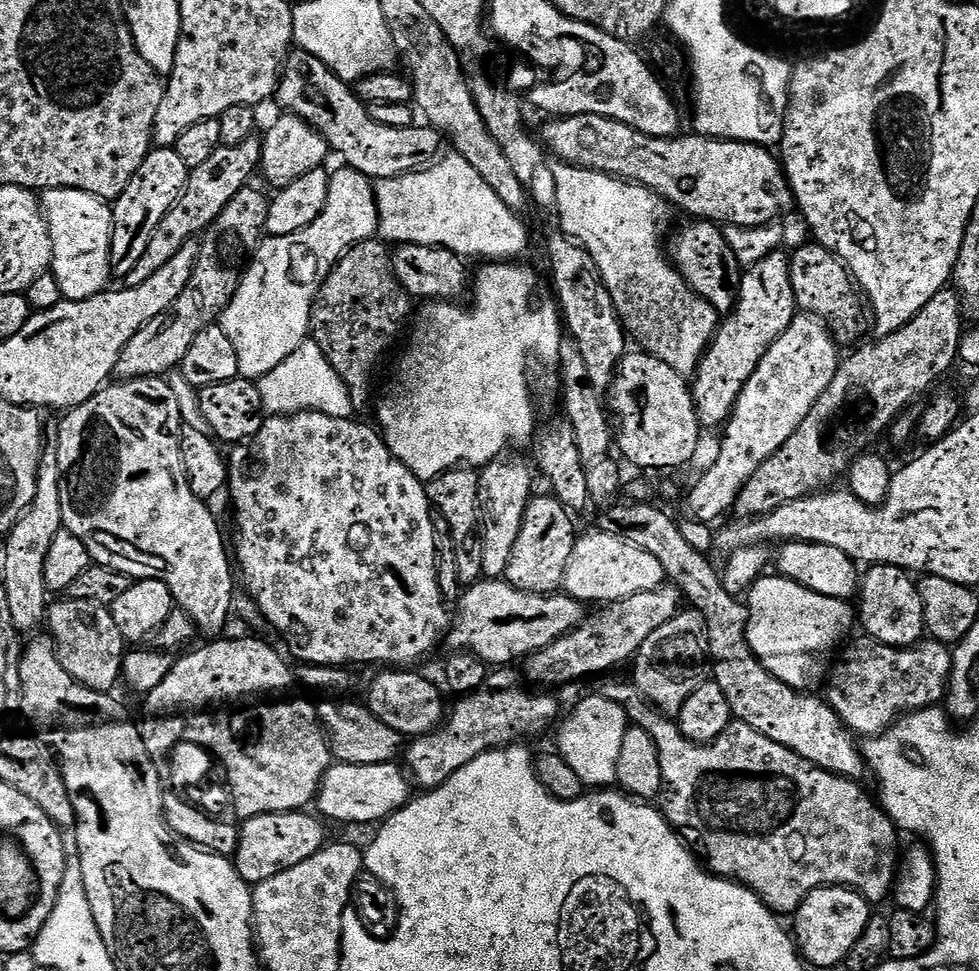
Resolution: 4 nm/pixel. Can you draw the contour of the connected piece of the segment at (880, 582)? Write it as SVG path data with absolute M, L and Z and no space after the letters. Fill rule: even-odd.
M873 564L863 573L858 589L858 624L869 632L873 641L889 644L892 648L910 648L919 645L925 639L924 607L917 581L905 569L889 564Z

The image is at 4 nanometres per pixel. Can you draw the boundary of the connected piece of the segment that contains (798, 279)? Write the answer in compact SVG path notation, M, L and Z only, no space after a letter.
M815 242L802 245L800 252L793 251L790 256L793 265L798 266L794 272L797 309L828 321L841 341L858 339L864 328L864 312L860 309L862 296L848 265L836 253Z

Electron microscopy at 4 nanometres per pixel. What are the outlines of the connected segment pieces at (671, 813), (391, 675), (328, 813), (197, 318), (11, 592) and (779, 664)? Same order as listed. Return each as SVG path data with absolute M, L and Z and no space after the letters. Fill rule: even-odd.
M620 680L617 684L608 684L605 688L602 688L602 694L610 702L621 704L629 721L635 727L646 730L646 734L650 734L650 738L654 738L654 744L658 746L658 756L662 762L662 776L664 778L664 790L662 793L664 804L662 803L662 811L664 817L668 819L668 823L672 825L672 829L678 833L685 844L694 846L695 851L702 857L703 863L713 876L718 876L722 880L734 880L737 884L744 885L755 896L760 897L767 908L771 908L777 914L783 914L783 912L795 914L800 909L800 903L815 888L823 888L825 886L854 888L862 893L868 899L869 904L873 906L879 906L887 896L889 899L893 895L898 867L898 852L896 856L898 829L893 824L892 819L884 813L879 803L873 797L871 800L859 788L861 785L857 781L848 780L844 776L835 776L832 772L822 770L818 766L806 762L806 758L794 754L794 750L790 750L770 738L766 738L766 734L758 734L758 730L754 730L750 726L739 722L729 724L726 731L718 739L713 740L711 744L695 744L690 738L686 738L686 734L682 734L679 723L671 715L661 712L659 708L652 707L651 702L636 687L635 683L628 681L627 684L626 681Z
M380 670L368 688L366 707L371 710L390 730L398 730L401 737L419 738L440 727L446 716L445 693L435 688L416 670Z
M396 762L374 766L333 763L324 775L324 781L320 784L319 793L314 801L315 807L320 807L319 815L325 821L337 820L340 824L376 826L387 820L395 812L405 808L414 796L413 785L405 769L401 765L400 769L398 765Z
M249 186L238 190L238 194L234 194L234 198L230 198L230 206L226 206L226 210L222 210L220 217L208 227L207 232L203 233L202 239L199 241L198 262L194 266L194 274L190 274L190 282L186 282L186 290L182 290L182 294L178 294L178 298L166 312L158 318L146 322L146 326L142 326L142 330L138 330L138 334L134 334L134 338L130 338L130 342L126 342L116 363L114 376L117 381L141 380L143 376L167 377L173 370L179 369L180 363L186 358L186 350L190 350L190 342L194 342L194 338L198 338L198 334L202 334L202 330L206 330L219 321L220 315L226 310L226 306L238 290L244 269L255 256L257 248L260 247L260 241L266 236L264 227L268 217L270 196L263 187L260 188Z
M52 438L44 445L44 457L40 460L38 490L34 494L34 502L3 541L2 583L6 586L6 602L10 602L10 614L14 617L14 626L22 634L35 633L37 631L35 628L39 624L41 627L48 615L50 593L46 586L46 554L50 554L50 544L64 528L60 489L63 481L64 475L58 462L58 442Z
M779 574L761 576L747 593L746 603L748 641L754 654L774 678L797 690L815 689L812 687L829 675L832 651L845 643L852 624L854 628L854 608L849 601L806 590Z

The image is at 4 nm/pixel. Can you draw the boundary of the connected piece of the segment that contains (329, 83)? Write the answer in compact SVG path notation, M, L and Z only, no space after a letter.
M289 51L278 77L274 100L284 107L281 109L285 113L300 116L322 134L329 149L335 155L337 152L347 167L366 174L373 182L427 168L441 155L440 132L431 126L382 126L382 122L372 117L369 105L362 103L345 81L309 52Z

